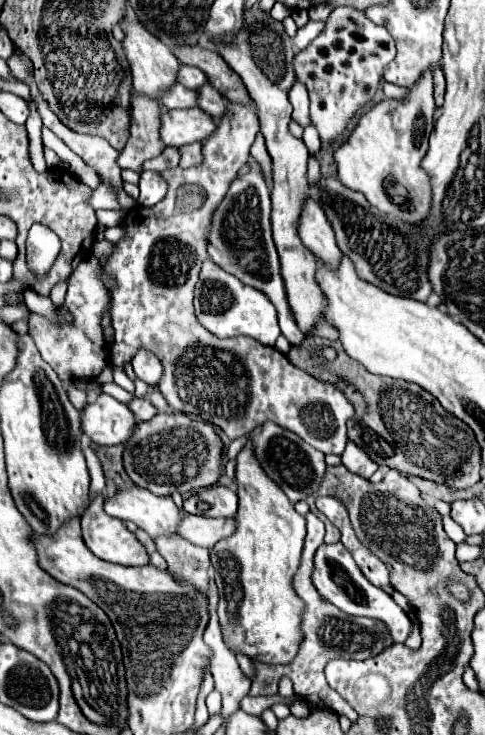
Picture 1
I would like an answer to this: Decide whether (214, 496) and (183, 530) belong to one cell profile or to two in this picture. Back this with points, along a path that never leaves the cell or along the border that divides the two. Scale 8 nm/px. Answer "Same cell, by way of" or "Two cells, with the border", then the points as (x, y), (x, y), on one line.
Two cells, with the border (183, 511), (186, 511), (188, 514), (191, 515), (207, 516), (210, 518), (217, 519), (226, 519), (234, 517)

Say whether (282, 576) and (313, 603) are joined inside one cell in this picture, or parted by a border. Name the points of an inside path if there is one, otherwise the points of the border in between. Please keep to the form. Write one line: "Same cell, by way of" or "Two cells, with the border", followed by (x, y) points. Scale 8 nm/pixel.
Two cells, with the border (300, 641), (302, 639), (301, 615), (304, 609), (304, 601), (294, 590), (293, 577), (296, 575), (301, 562), (304, 543)

